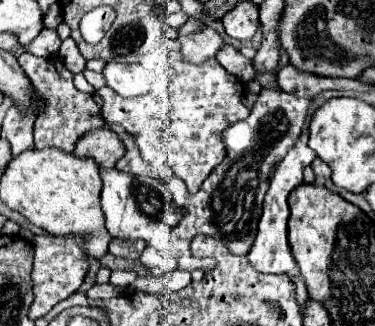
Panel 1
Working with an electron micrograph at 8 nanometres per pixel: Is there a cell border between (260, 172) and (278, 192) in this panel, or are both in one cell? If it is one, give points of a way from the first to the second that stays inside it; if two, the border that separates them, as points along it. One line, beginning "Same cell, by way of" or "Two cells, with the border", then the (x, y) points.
Two cells, with the border (246, 255), (254, 243), (261, 213), (263, 212), (265, 195), (276, 166), (296, 143), (302, 132)

